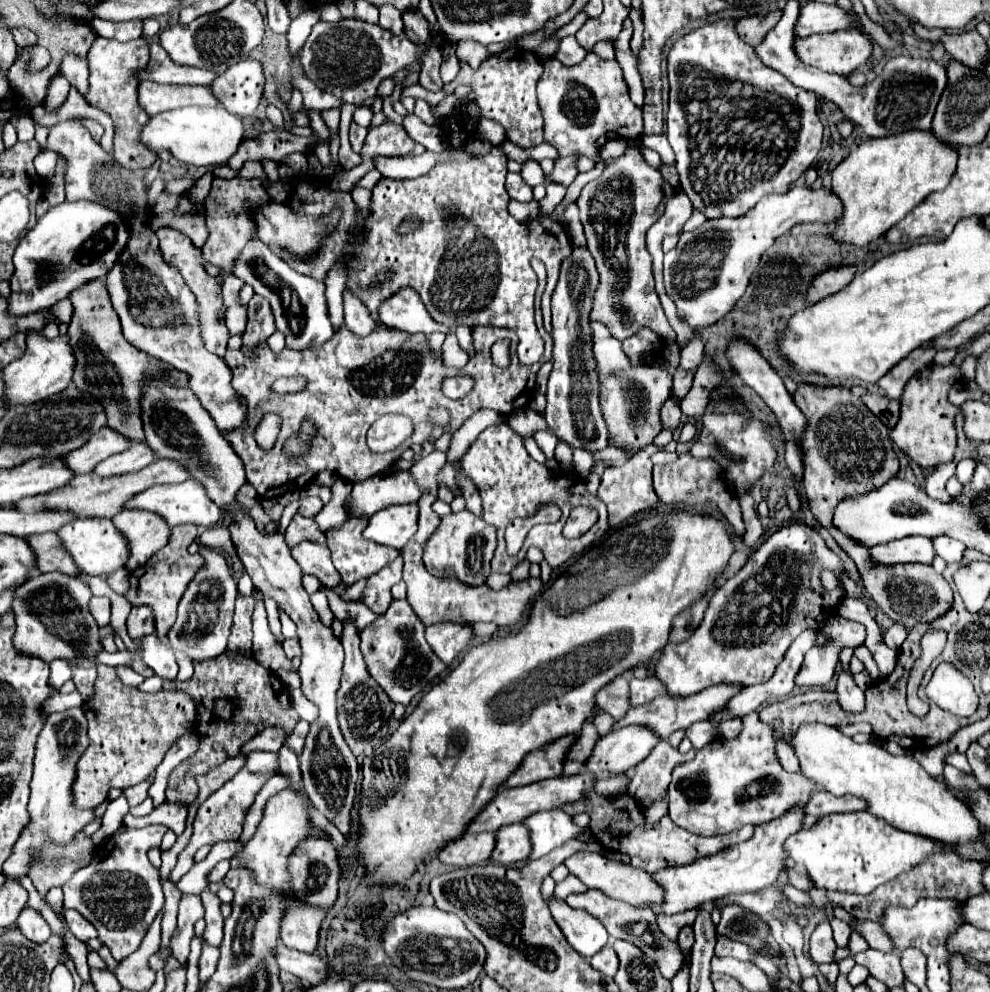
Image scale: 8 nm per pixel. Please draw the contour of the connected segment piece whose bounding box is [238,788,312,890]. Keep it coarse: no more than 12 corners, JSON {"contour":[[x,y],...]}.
{"contour":[[286,788],[238,856],[260,884],[288,884],[288,856],[312,822]]}

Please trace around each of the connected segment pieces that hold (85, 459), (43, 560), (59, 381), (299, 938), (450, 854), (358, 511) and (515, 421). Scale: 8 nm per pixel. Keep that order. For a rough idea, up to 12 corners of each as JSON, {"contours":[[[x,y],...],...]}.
{"contours":[[[104,426],[82,448],[64,456],[76,474],[134,442]],[[56,532],[26,538],[38,558],[38,572],[76,578],[78,566]],[[26,332],[4,368],[12,406],[62,392],[76,358],[68,334]],[[292,902],[280,924],[282,944],[316,952],[326,910]],[[464,834],[438,852],[444,864],[488,862],[494,834]],[[408,472],[354,484],[350,518],[420,496]],[[528,406],[506,416],[522,438],[546,430],[546,420]]]}

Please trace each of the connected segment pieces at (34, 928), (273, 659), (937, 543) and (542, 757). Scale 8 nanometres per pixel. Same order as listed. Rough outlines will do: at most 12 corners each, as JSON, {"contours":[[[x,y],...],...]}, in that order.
{"contours":[[[28,908],[18,916],[16,926],[36,944],[52,934],[38,910]],[[264,602],[254,608],[254,656],[270,670],[297,671],[272,636]],[[948,536],[934,538],[936,554],[960,562],[966,546]],[[578,734],[528,754],[506,786],[558,778]]]}

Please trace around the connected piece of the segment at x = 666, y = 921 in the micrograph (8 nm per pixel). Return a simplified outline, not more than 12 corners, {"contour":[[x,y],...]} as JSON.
{"contour":[[696,910],[682,914],[658,914],[658,928],[668,936],[678,936],[680,928],[692,924]]}

